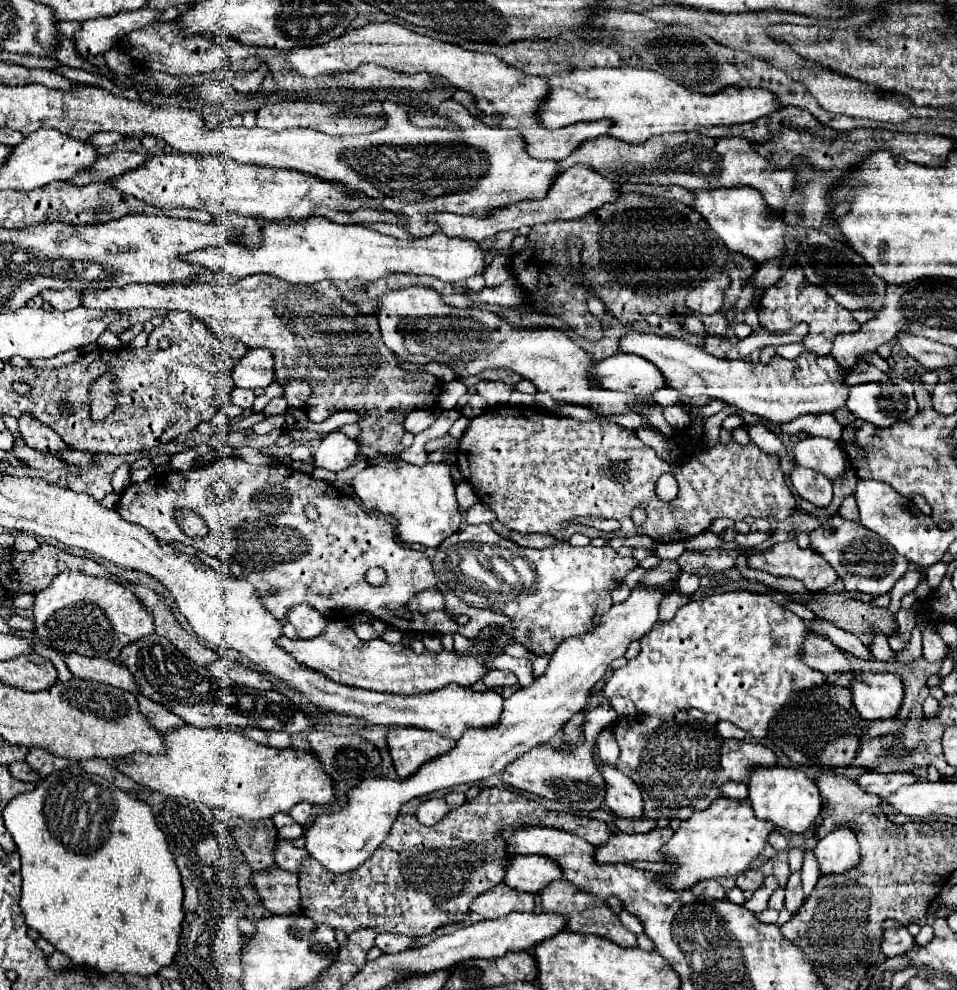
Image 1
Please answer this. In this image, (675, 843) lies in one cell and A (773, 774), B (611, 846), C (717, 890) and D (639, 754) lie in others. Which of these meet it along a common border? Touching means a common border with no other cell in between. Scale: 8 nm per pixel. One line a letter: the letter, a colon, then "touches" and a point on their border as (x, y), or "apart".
A: touches (757, 816)
B: touches (664, 845)
C: touches (703, 880)
D: touches (702, 809)

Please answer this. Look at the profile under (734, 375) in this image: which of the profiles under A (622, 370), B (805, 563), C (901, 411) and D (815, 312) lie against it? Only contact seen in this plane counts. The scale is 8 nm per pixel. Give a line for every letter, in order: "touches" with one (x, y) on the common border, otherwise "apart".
A: touches (648, 361)
B: apart
C: touches (847, 396)
D: touches (816, 353)

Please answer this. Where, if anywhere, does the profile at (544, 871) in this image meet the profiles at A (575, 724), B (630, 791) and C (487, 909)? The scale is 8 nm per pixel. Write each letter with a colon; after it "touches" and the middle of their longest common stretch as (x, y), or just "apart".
A: apart
B: apart
C: touches (516, 889)

